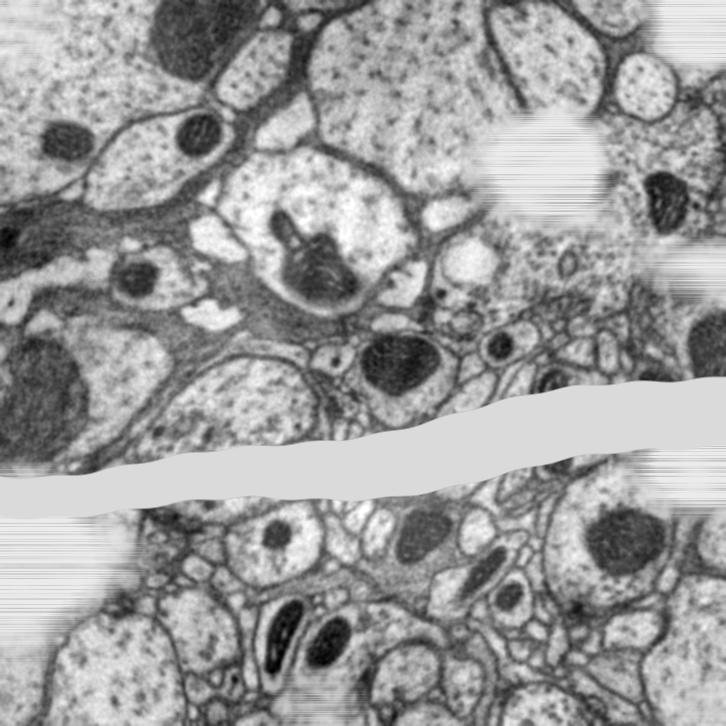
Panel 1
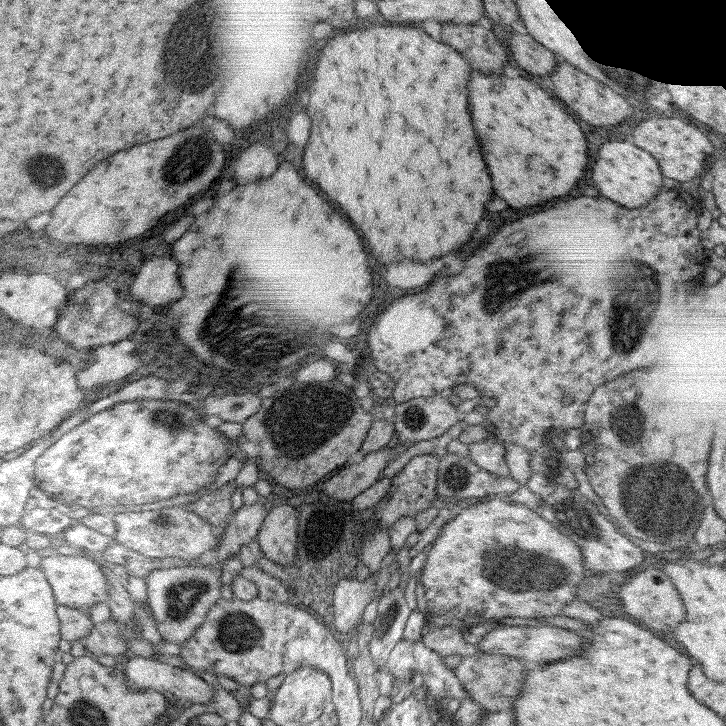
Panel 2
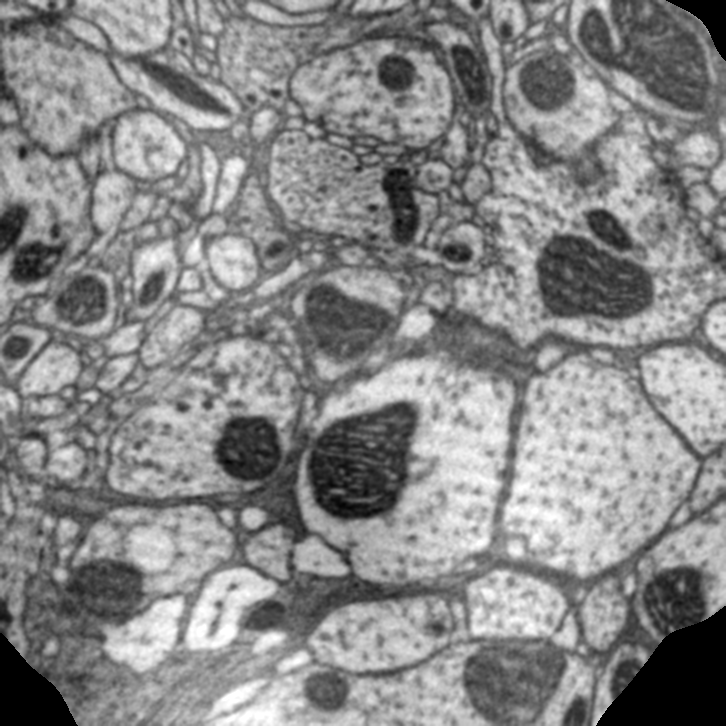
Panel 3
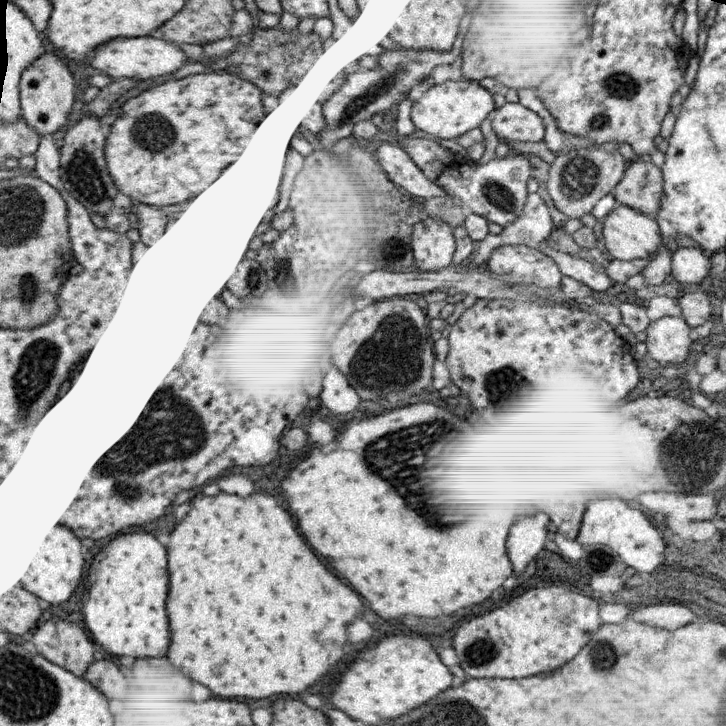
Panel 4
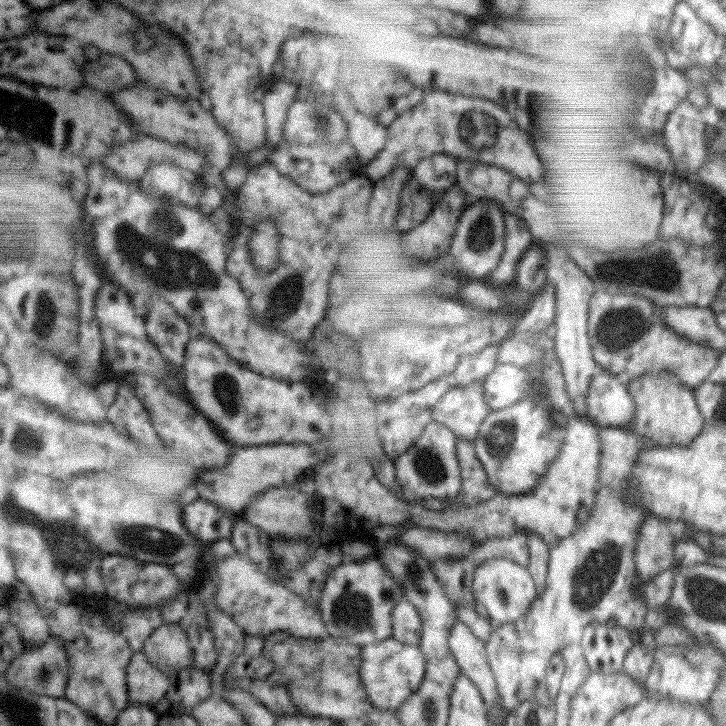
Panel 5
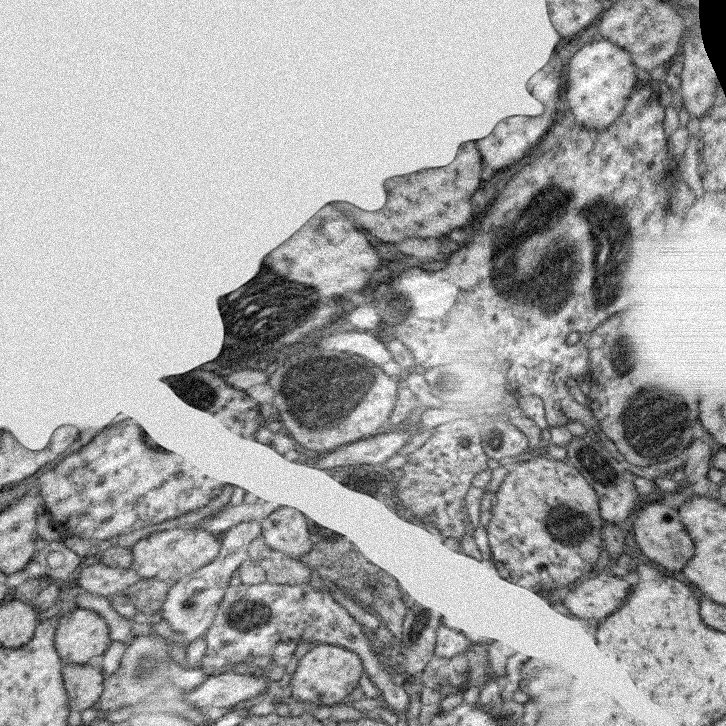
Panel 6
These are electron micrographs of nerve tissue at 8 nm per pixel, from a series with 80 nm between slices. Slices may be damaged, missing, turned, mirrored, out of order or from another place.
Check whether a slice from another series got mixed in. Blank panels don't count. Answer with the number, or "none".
5

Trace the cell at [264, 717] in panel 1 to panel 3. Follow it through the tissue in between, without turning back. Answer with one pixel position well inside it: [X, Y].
[112, 193]

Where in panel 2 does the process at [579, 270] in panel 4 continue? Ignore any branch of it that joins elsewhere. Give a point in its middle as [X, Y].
[84, 536]

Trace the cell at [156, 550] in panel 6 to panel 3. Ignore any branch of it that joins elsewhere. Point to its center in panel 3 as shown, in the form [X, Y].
[177, 329]

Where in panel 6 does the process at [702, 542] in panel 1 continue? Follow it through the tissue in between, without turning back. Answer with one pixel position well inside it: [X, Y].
[659, 534]

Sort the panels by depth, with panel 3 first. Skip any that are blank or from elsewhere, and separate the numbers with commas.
3, 4, 6, 2, 1

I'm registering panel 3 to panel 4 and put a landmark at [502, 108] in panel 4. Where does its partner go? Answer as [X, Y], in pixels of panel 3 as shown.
[116, 171]

